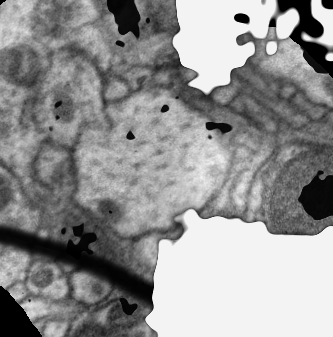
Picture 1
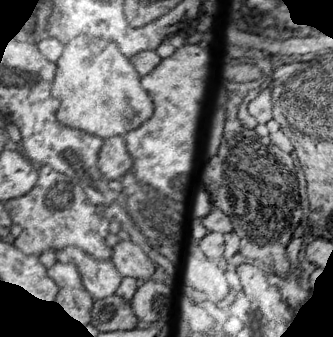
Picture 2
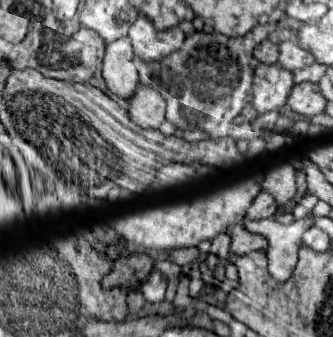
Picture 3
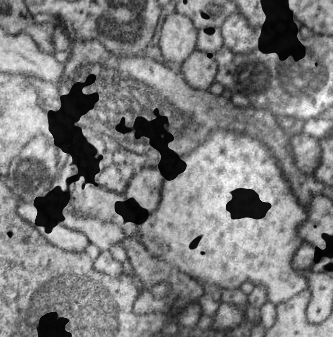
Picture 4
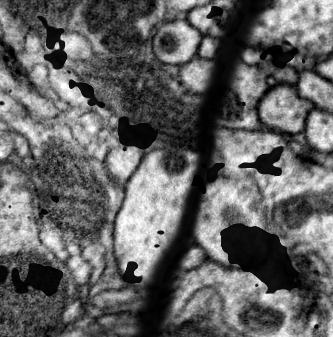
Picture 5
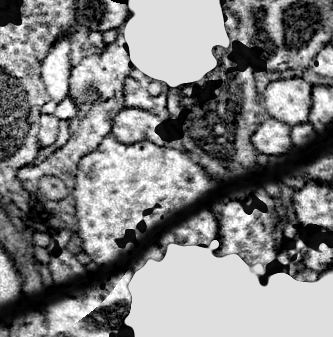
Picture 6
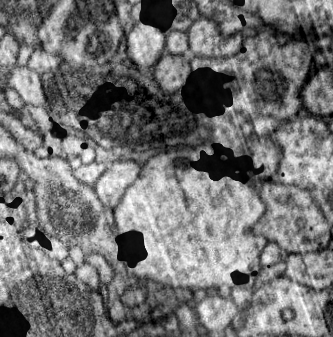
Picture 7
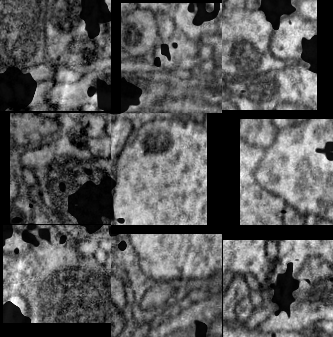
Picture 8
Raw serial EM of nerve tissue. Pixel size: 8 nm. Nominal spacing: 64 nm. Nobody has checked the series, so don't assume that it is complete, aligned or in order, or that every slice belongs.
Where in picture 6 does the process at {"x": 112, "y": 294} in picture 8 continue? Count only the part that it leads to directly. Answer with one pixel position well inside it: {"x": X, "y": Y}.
{"x": 48, "y": 128}

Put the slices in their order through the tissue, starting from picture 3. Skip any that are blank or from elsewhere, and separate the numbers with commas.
3, 4, 6, 7, 1, 5, 2, 8

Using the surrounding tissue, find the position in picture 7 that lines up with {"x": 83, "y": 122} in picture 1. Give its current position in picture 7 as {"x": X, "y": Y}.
{"x": 266, "y": 210}

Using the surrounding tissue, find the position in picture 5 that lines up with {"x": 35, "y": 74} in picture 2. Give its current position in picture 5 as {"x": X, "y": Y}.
{"x": 288, "y": 212}

